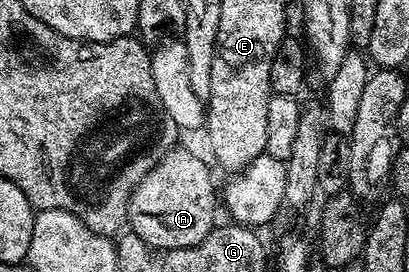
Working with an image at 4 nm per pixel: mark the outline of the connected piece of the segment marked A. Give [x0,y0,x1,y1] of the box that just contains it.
[127,148,219,250]

